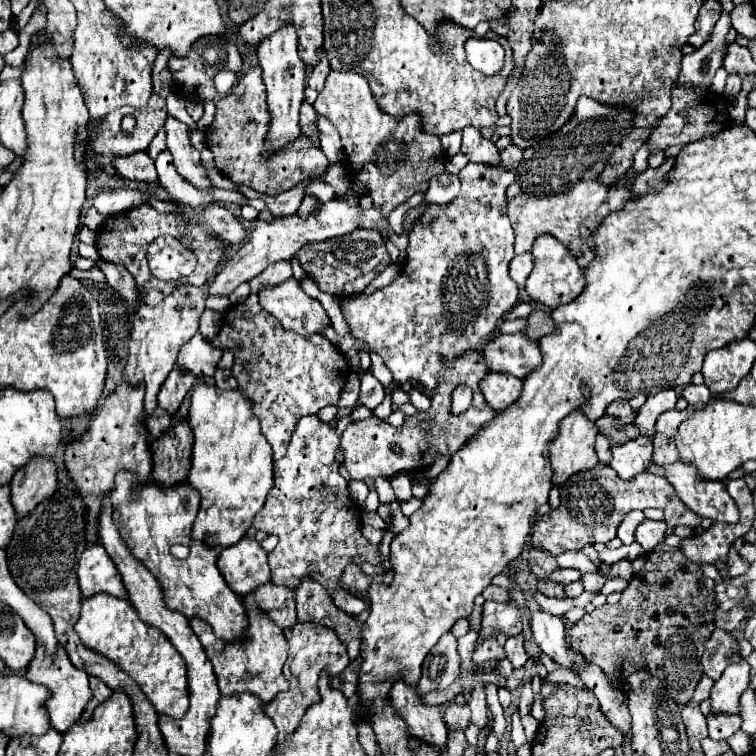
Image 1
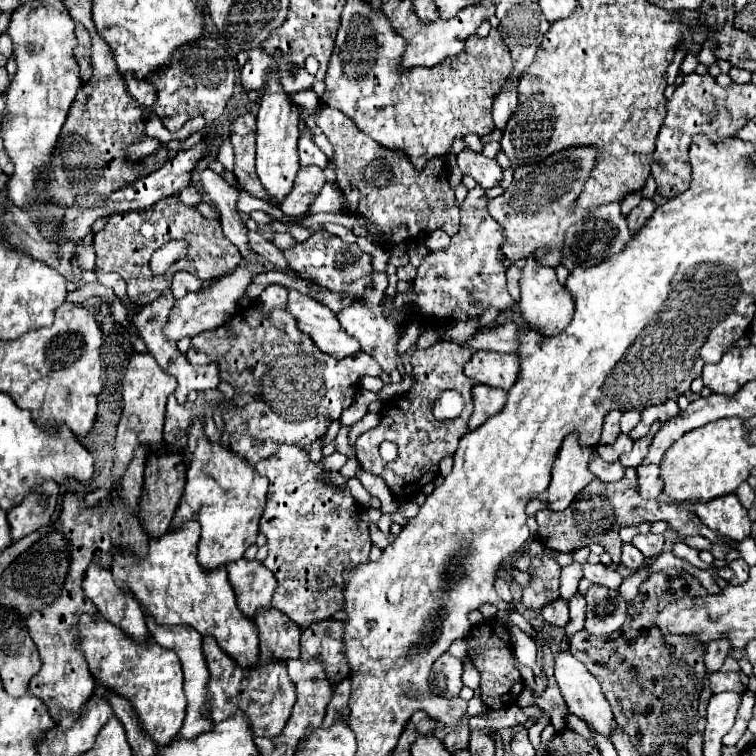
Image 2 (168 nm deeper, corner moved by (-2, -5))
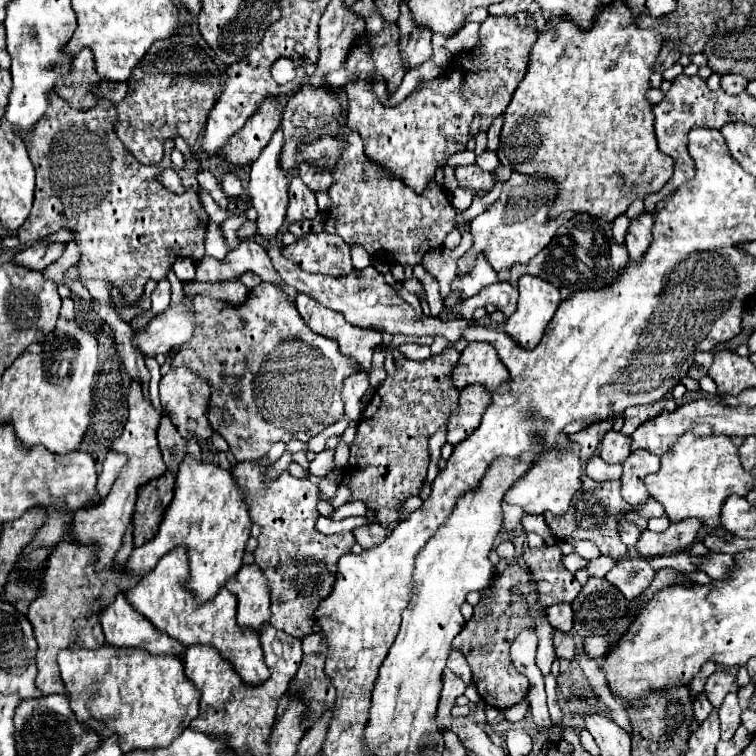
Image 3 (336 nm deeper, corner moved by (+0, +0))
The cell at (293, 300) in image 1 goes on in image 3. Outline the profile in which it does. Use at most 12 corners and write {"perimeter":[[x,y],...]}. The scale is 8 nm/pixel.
{"perimeter":[[310,296],[296,308],[318,334],[338,342],[340,352],[370,372],[382,334],[352,326]]}

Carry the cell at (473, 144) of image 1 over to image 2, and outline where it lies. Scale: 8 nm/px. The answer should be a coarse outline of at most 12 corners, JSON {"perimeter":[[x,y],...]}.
{"perimeter":[[472,149],[458,153],[458,167],[484,189],[502,181],[496,159]]}

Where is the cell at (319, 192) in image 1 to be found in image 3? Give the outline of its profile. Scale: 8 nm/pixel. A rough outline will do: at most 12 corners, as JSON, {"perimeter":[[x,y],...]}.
{"perimeter":[[252,240],[224,260],[202,260],[198,282],[236,280],[256,272],[296,304],[296,290],[276,274],[268,252]]}

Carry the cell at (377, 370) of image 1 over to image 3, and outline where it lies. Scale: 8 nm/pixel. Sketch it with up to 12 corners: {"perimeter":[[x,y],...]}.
{"perimeter":[[274,284],[172,348],[238,462],[344,416],[354,374]]}

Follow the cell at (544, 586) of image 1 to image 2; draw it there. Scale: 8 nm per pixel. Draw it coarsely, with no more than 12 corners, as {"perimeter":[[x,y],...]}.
{"perimeter":[[564,599],[542,607],[544,621],[566,627],[568,603]]}

